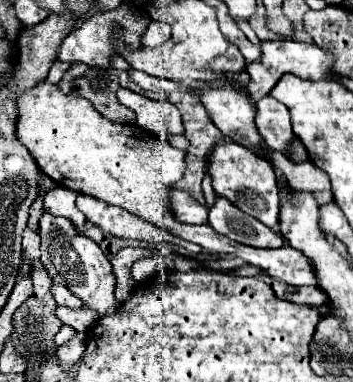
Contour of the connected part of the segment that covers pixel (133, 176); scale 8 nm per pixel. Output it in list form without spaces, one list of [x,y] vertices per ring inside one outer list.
[[[40,81],[34,89],[18,97],[18,111],[18,141],[28,147],[42,173],[54,179],[58,185],[102,199],[108,205],[122,207],[158,227],[168,227],[172,235],[198,243],[210,253],[232,253],[250,265],[262,267],[270,277],[276,277],[284,283],[318,285],[318,275],[312,261],[290,245],[278,249],[246,247],[222,237],[220,233],[214,233],[212,227],[186,225],[178,221],[170,211],[168,193],[186,173],[186,153],[168,145],[156,133],[150,133],[138,125],[112,123],[102,117],[90,105],[90,101],[62,95],[58,85],[50,85],[46,81]]]

